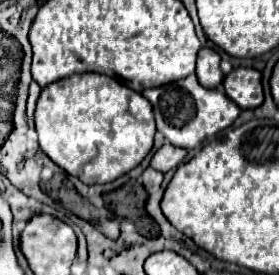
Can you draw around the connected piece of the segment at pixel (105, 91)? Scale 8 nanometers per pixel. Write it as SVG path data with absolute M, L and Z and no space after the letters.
M75 74L75 76L67 76L63 80L57 80L49 86L43 88L41 96L39 96L39 102L37 102L37 110L35 110L35 126L39 128L39 146L41 150L57 164L61 166L63 170L67 170L71 176L79 178L83 184L107 184L107 182L113 182L117 180L119 176L127 174L129 170L133 170L153 148L153 136L155 136L155 118L153 118L153 110L151 110L151 104L147 102L147 98L127 86L123 86L121 82L117 82L115 78L111 76L105 76L105 74Z

